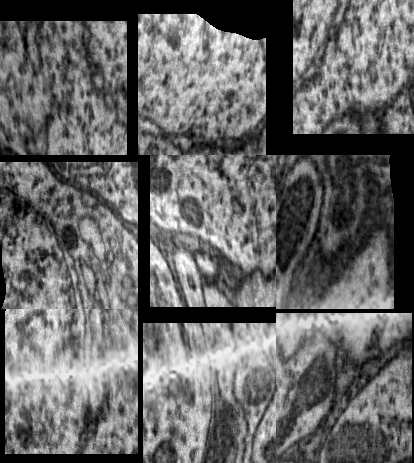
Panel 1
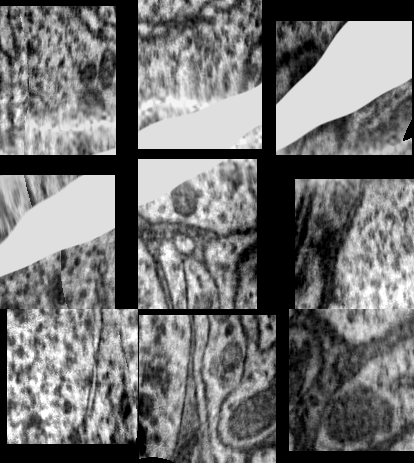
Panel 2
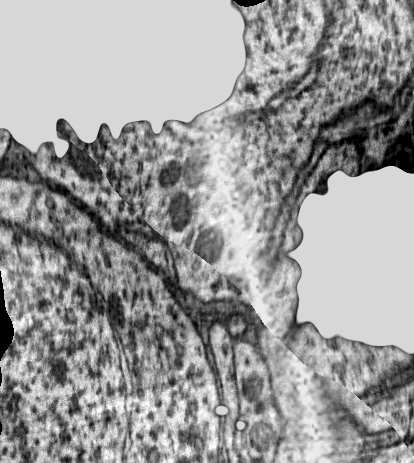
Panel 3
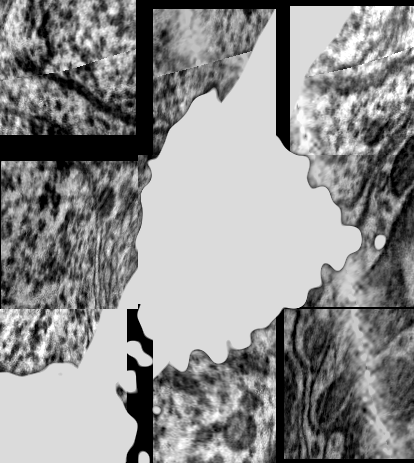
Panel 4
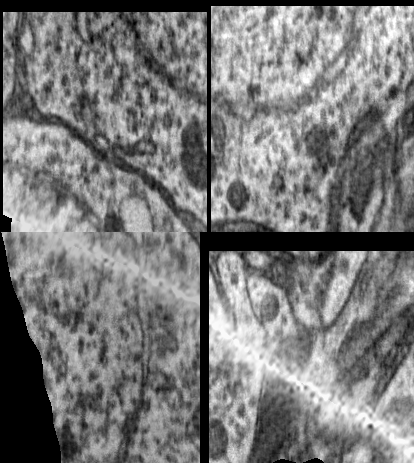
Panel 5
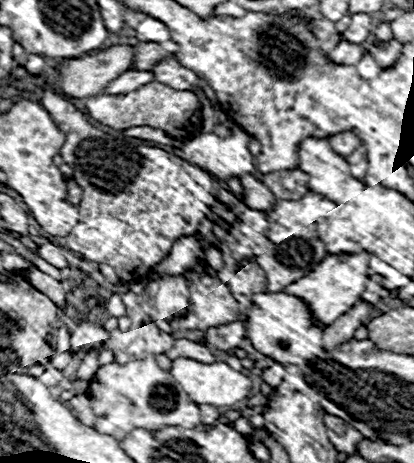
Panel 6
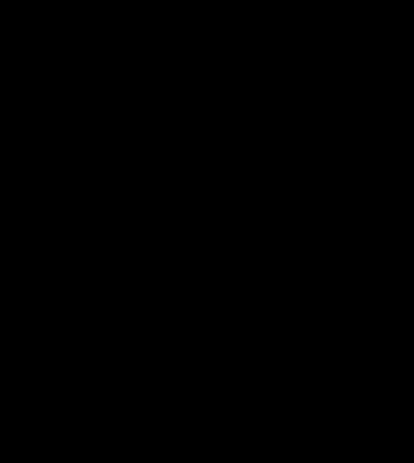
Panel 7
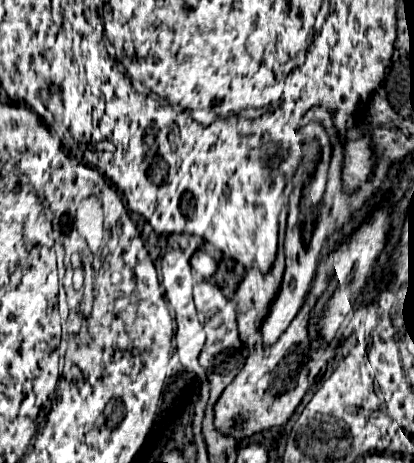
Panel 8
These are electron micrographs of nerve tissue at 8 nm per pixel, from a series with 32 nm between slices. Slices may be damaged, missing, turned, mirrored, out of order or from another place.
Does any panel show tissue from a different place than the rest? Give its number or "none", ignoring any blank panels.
6

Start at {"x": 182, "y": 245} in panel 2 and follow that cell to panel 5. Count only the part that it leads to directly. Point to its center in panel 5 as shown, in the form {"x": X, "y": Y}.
{"x": 257, "y": 258}

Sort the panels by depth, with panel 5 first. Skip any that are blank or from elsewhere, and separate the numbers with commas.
5, 8, 1, 4, 3, 2

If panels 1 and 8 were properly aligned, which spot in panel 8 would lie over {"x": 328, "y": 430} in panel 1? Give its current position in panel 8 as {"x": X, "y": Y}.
{"x": 293, "y": 421}

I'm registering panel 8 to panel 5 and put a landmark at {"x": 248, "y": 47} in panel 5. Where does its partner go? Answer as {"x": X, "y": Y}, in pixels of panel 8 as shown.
{"x": 222, "y": 61}

